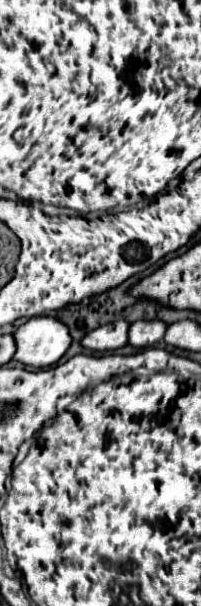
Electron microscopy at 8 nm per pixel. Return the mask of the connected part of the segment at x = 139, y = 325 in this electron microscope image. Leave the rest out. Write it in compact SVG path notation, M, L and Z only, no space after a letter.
M140 320L134 322L130 326L130 334L128 334L128 344L134 348L150 348L154 344L158 344L164 338L166 332L166 324L160 320Z

